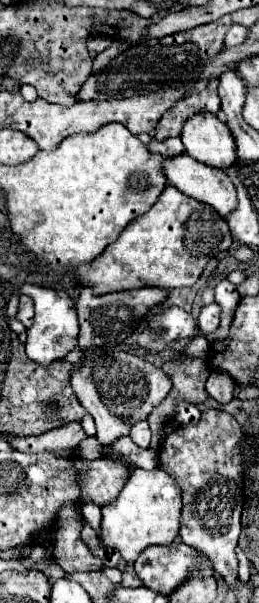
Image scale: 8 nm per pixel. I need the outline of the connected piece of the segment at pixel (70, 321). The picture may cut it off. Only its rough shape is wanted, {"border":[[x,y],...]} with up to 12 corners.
{"border":[[19,286],[35,300],[27,356],[51,364],[77,348],[69,294]]}

